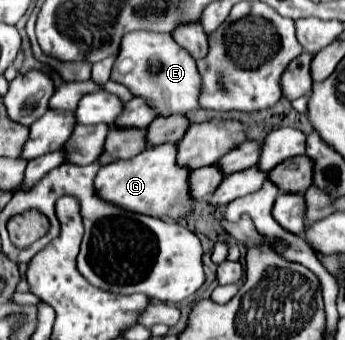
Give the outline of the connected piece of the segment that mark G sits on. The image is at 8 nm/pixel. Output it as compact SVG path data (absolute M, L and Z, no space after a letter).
M164 143L158 147L148 147L132 159L114 161L100 167L94 179L94 189L98 197L110 201L112 205L118 205L120 209L152 217L178 219L186 215L192 205L192 199L188 195L188 175L188 169L180 169L176 165L176 145Z

